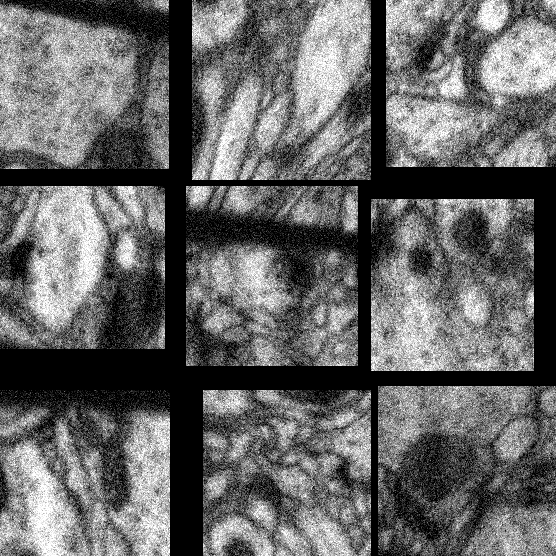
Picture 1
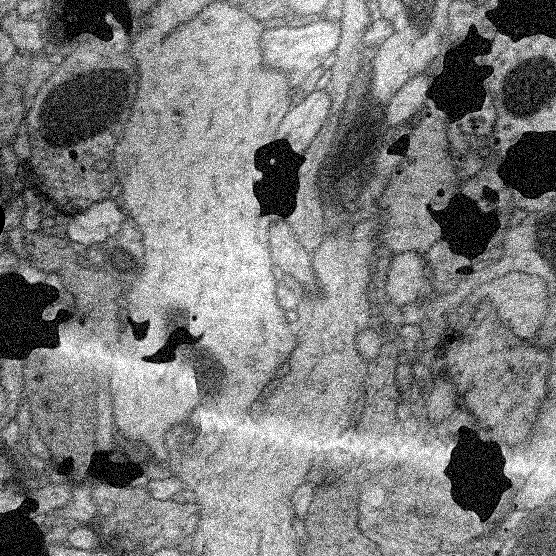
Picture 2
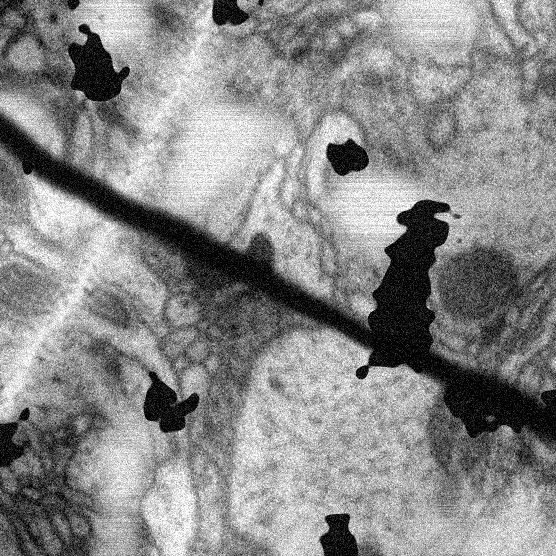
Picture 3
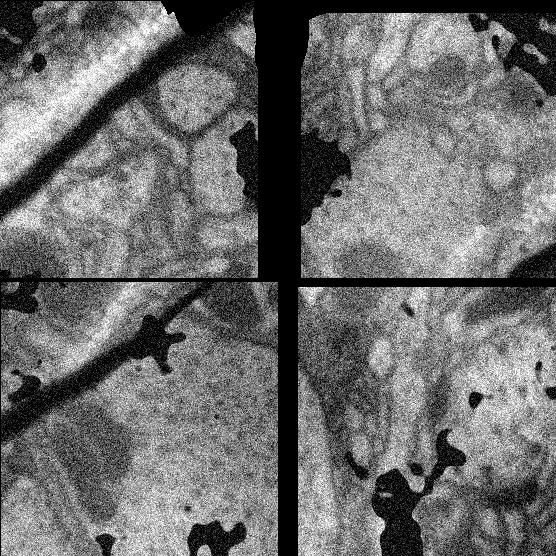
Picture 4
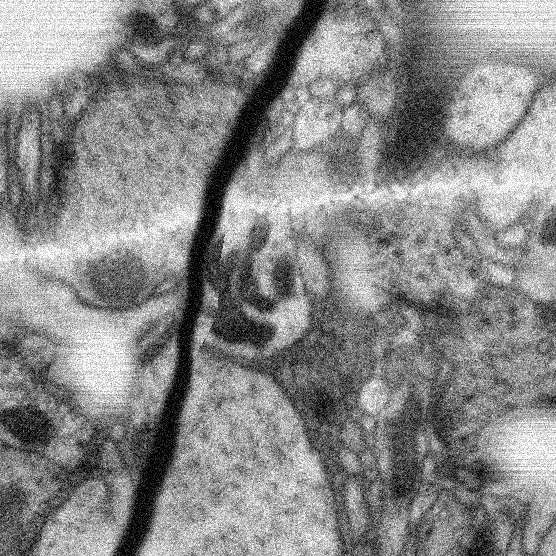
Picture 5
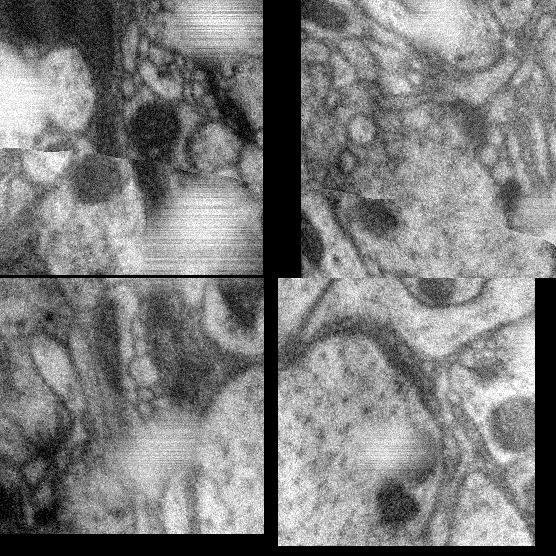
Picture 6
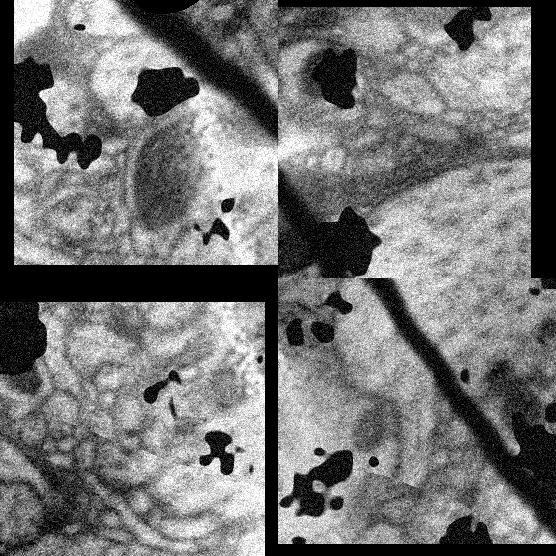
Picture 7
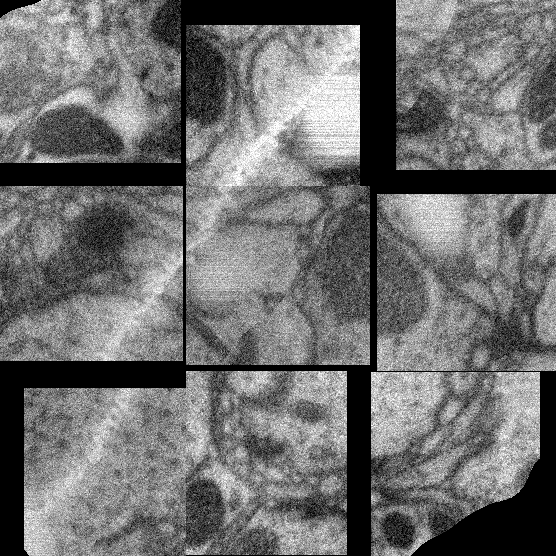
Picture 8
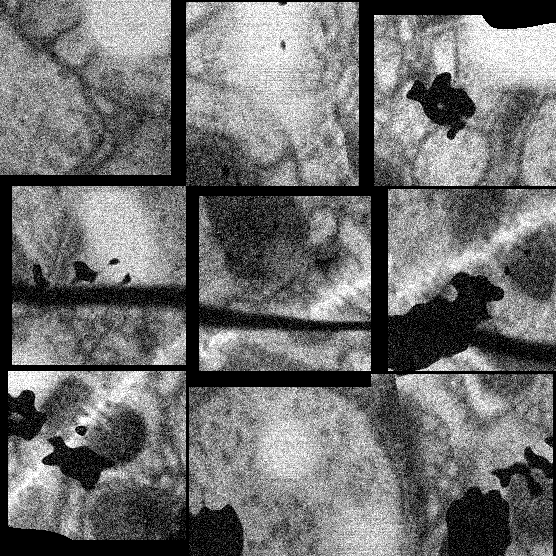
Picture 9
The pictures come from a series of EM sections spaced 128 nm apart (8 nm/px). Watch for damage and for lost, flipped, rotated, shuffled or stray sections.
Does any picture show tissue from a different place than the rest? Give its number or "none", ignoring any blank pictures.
2

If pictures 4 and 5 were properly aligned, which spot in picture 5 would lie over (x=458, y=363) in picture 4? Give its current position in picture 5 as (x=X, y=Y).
(x=460, y=384)

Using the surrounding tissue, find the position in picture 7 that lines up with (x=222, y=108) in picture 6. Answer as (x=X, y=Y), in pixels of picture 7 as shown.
(x=123, y=306)

